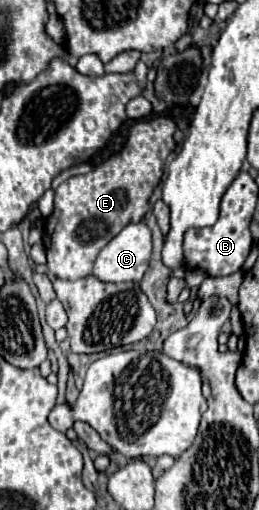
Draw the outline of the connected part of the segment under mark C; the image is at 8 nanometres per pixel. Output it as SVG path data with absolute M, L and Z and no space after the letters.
M144 222L130 224L98 254L94 276L102 282L140 282L148 270L150 254L152 238L148 226Z

